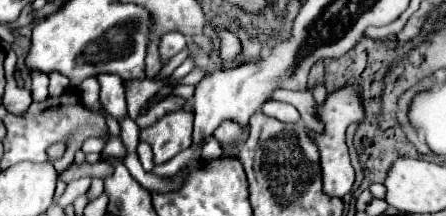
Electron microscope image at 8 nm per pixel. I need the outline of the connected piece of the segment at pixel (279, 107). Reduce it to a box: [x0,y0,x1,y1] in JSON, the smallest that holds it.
[261,102,301,124]

